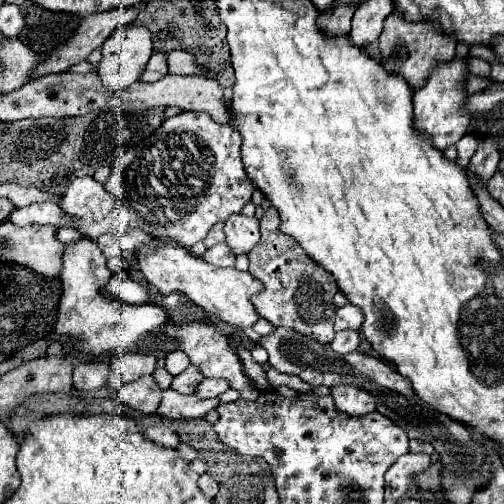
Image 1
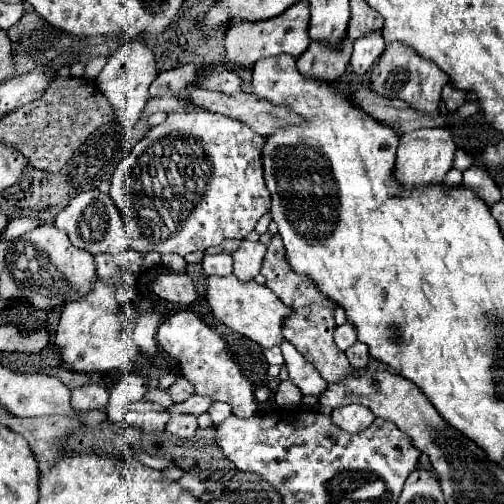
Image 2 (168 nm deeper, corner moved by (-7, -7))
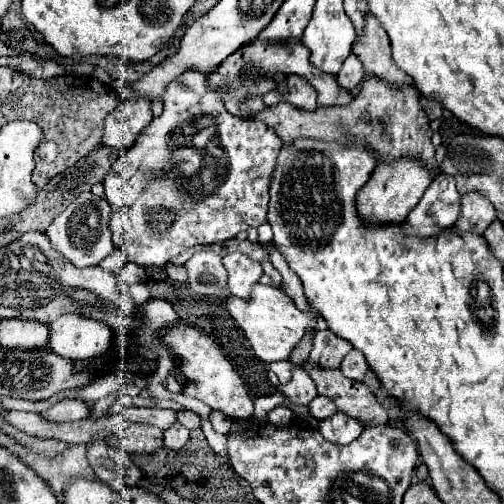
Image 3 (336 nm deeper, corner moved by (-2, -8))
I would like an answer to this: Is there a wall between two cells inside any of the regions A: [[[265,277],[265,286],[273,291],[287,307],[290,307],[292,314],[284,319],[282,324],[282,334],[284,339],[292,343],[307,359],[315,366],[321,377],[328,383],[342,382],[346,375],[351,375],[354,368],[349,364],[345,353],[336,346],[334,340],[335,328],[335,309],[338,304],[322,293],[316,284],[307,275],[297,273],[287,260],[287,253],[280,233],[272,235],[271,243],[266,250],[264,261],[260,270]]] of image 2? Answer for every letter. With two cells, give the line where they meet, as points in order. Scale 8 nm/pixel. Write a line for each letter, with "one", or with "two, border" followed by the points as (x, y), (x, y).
A: one

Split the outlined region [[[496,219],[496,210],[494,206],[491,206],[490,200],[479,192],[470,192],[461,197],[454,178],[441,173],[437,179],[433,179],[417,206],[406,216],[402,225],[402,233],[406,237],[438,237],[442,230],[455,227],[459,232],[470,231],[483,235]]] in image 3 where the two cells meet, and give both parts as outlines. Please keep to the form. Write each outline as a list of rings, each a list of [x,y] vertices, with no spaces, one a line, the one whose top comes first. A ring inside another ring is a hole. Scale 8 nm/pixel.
[[[441,173],[406,216],[402,233],[406,237],[438,237],[442,230],[455,227],[460,209],[461,196],[454,178]]]
[[[470,192],[461,197],[460,217],[455,228],[459,232],[470,231],[483,235],[496,219],[496,210],[490,200],[479,192]]]

